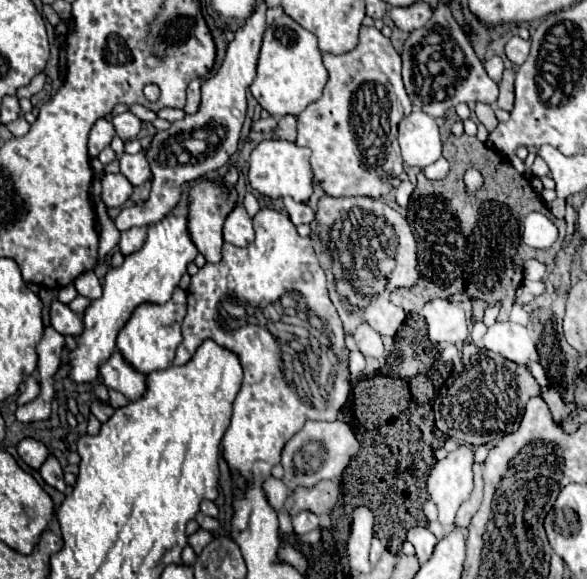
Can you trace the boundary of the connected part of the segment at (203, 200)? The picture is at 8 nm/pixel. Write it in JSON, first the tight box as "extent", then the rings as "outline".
{"extent":[188,182,238,264],"outline":[[[202,182],[190,190],[190,204],[188,204],[188,230],[190,238],[196,244],[198,252],[210,262],[216,264],[222,260],[222,224],[230,210],[238,204],[238,194],[232,188],[226,188],[224,184],[214,182]]]}

